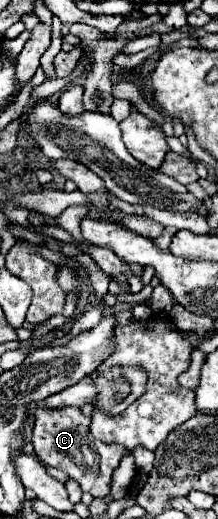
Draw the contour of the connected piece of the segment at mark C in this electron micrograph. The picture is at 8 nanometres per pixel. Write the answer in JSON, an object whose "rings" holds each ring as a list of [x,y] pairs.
{"rings":[[[61,407],[61,409],[37,409],[35,411],[35,427],[33,427],[33,447],[37,457],[51,467],[65,471],[71,479],[75,479],[83,491],[93,497],[107,497],[109,483],[117,463],[125,457],[125,447],[117,447],[117,443],[101,443],[89,433],[91,419],[79,415],[77,407]]]}

